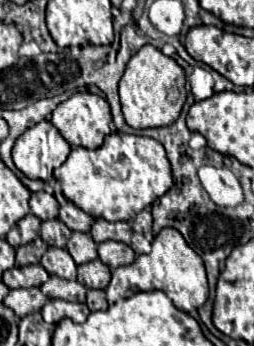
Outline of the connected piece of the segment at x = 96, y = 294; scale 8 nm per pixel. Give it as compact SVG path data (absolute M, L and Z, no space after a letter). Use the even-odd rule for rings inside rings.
M89 289L87 291L87 307L89 311L105 311L107 309L107 299L105 299L105 291L99 289Z

